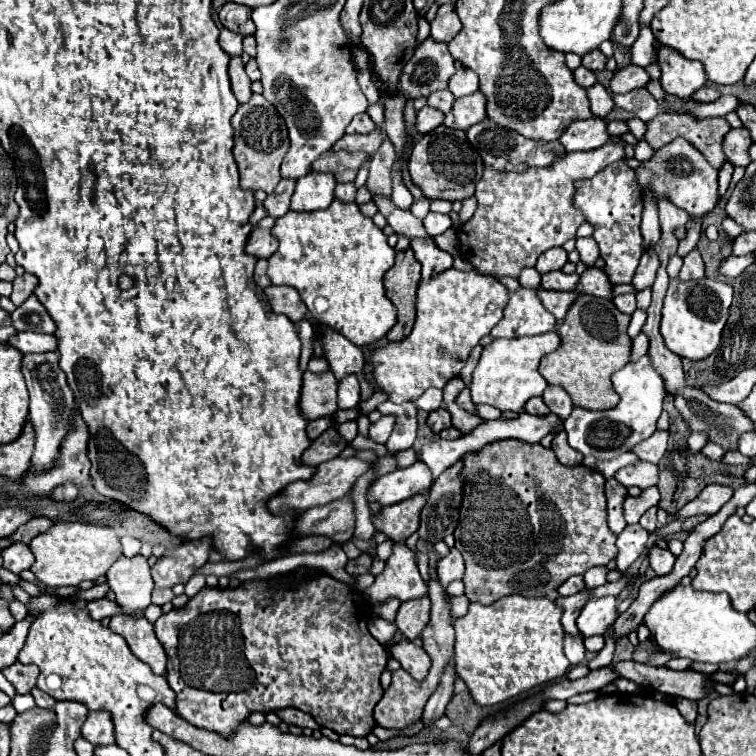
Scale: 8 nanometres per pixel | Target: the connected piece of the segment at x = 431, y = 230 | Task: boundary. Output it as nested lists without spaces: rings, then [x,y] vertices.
[[[430,212],[426,218],[424,218],[424,228],[430,236],[438,236],[442,232],[446,232],[448,228],[452,226],[452,220],[448,214],[434,214]]]

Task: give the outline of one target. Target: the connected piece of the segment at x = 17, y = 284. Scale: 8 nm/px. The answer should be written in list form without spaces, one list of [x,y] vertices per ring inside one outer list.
[[[26,272],[26,274],[22,274],[22,276],[16,276],[12,284],[14,284],[14,292],[12,292],[10,300],[12,300],[16,306],[20,306],[20,304],[34,292],[34,288],[38,286],[38,278]]]

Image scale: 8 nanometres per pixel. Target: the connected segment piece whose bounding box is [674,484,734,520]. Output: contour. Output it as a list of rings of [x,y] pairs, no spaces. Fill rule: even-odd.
[[[710,484],[706,486],[700,496],[696,496],[692,502],[688,502],[688,506],[684,506],[682,510],[678,510],[678,514],[674,516],[676,520],[684,520],[696,514],[716,514],[730,498],[732,498],[734,490],[730,486],[724,484]]]

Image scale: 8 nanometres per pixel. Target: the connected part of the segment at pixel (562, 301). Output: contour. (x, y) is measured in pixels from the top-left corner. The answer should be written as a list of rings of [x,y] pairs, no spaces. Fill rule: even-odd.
[[[540,288],[540,300],[544,302],[544,308],[556,316],[558,322],[564,320],[568,308],[576,302],[578,292],[554,292],[554,290],[542,290]]]

